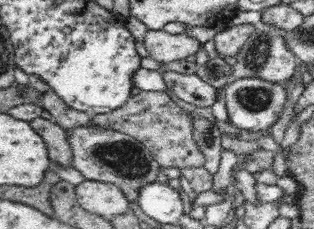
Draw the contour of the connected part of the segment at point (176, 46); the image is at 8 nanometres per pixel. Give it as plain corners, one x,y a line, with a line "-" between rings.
147,29
142,42
148,55
159,63
185,59
187,55
195,55
201,47
200,41
193,36
171,35
165,30

